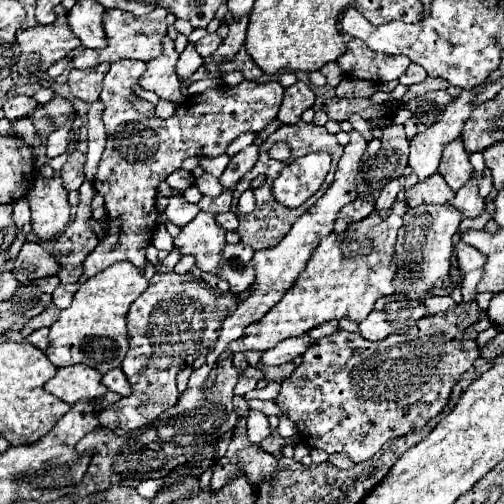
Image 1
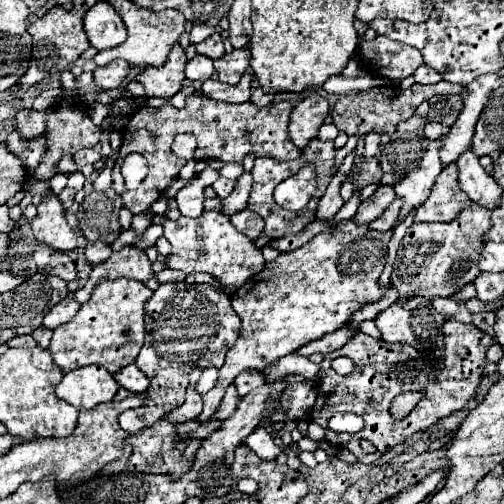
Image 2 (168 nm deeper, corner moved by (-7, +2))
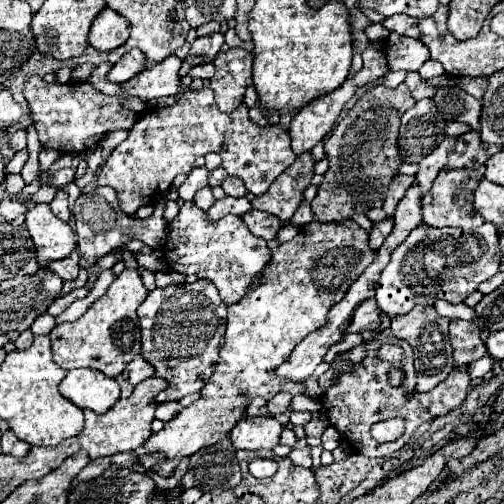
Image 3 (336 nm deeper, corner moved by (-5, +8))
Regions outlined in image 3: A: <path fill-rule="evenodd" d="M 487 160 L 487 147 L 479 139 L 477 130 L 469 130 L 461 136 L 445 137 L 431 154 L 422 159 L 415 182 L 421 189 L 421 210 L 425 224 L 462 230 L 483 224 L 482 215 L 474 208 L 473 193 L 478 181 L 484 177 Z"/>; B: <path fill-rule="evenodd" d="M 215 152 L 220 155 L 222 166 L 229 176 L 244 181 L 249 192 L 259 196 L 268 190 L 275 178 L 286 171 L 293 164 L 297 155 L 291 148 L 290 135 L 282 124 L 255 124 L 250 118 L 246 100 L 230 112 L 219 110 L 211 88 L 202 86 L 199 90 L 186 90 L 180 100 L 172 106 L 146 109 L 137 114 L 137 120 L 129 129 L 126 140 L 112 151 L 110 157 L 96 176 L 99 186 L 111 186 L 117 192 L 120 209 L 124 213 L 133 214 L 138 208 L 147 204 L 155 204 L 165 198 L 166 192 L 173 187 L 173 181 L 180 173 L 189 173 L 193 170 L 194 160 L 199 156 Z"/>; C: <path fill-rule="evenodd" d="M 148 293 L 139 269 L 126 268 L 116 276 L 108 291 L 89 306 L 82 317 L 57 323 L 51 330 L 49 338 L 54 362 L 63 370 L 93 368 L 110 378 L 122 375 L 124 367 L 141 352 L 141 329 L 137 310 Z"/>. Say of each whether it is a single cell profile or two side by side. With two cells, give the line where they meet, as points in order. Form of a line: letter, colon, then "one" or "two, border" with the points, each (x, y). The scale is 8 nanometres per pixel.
A: two, border (460, 136), (449, 153), (447, 162), (433, 179), (429, 190), (422, 196)
B: one
C: one

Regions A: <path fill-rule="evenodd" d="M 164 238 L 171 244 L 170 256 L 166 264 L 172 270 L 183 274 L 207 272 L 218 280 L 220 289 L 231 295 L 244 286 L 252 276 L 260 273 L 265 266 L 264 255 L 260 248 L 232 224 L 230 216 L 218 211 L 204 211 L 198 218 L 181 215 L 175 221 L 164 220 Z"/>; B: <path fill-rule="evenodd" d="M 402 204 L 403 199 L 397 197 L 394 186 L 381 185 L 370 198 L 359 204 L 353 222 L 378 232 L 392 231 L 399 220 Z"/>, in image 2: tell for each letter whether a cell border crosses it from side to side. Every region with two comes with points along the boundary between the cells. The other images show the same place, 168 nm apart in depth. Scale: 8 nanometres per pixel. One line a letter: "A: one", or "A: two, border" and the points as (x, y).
A: one
B: two, border (397, 197), (378, 217), (367, 225)

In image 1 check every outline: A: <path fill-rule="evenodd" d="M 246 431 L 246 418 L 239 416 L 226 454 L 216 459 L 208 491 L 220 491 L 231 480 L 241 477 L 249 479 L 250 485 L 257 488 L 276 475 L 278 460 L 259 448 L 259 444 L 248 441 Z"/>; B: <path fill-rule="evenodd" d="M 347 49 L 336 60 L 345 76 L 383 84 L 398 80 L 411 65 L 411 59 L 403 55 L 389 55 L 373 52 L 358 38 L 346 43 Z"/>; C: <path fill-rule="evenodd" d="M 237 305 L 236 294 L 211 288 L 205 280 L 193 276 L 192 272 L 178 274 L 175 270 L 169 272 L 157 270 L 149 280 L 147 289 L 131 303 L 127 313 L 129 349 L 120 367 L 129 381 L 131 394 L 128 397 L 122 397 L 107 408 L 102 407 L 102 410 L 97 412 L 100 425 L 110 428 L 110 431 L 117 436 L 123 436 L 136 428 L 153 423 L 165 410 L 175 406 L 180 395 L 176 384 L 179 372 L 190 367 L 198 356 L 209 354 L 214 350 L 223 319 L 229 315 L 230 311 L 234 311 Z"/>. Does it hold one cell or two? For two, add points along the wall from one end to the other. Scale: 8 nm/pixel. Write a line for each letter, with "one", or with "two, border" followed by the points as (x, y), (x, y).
A: one
B: one
C: one

